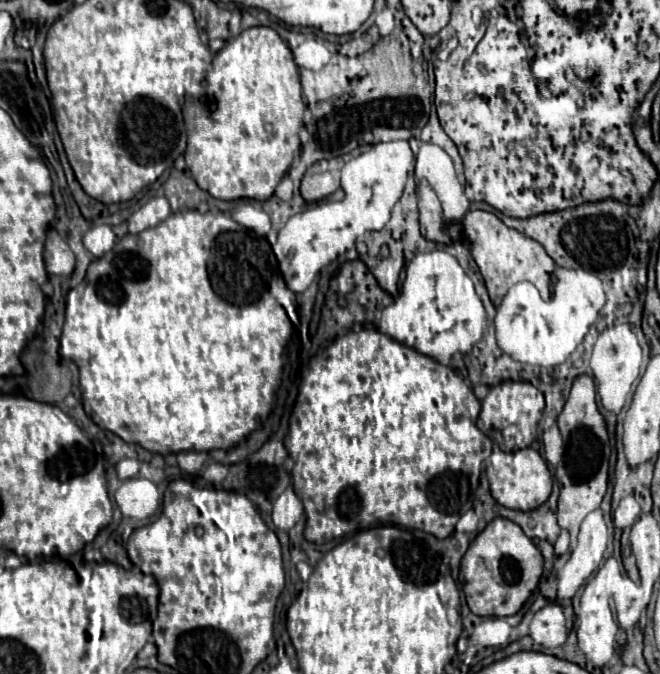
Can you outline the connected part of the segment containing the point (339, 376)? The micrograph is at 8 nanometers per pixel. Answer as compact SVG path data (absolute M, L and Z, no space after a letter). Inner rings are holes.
M362 328L362 330L350 330L344 336L338 336L322 354L316 356L316 362L310 362L308 372L302 376L302 382L298 388L298 398L296 398L294 410L288 420L288 434L284 438L284 446L290 454L290 458L294 460L294 470L291 472L294 492L296 492L296 496L300 496L304 510L306 510L304 538L314 544L324 544L332 538L340 538L350 532L366 530L376 524L394 524L394 526L416 528L416 530L434 534L436 538L450 536L454 532L454 526L460 520L460 516L470 508L468 494L470 494L472 470L476 468L476 476L480 476L484 459L492 453L492 440L482 430L478 430L474 420L480 410L481 401L476 398L472 388L465 380L455 370L448 366L442 366L440 362L432 360L430 356L424 356L424 354L416 352L414 348L404 346L378 330ZM424 496L428 496L428 516L424 516Z

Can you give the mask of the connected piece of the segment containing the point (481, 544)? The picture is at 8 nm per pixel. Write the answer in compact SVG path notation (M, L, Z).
M494 518L470 544L460 566L466 604L476 616L512 616L528 600L542 576L542 554L522 528L506 518Z

